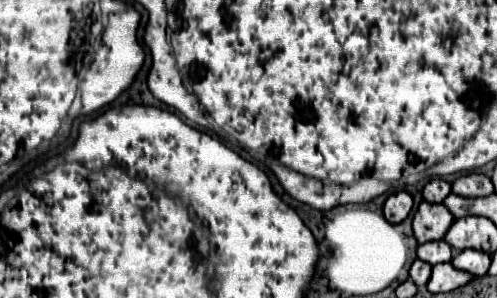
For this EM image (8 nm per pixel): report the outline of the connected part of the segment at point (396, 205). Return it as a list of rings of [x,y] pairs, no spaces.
[[[400,190],[400,192],[394,192],[388,196],[388,200],[384,202],[384,218],[392,224],[398,224],[402,222],[410,210],[412,210],[412,194],[406,192],[406,190]]]

